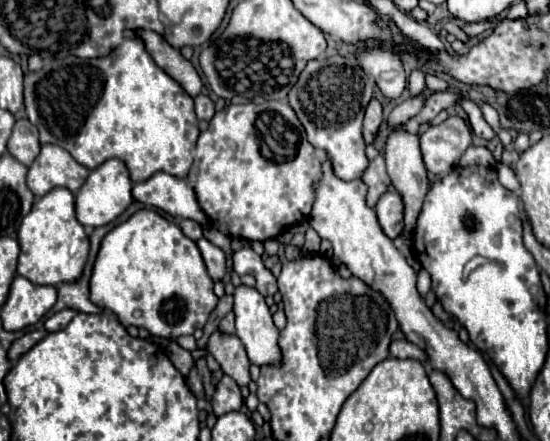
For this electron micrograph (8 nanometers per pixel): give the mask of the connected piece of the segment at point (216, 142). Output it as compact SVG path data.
M268 100L264 104L230 104L226 106L224 110L216 112L214 118L210 120L210 126L206 132L200 134L198 142L196 142L196 148L194 148L194 162L192 162L192 168L186 176L186 182L192 186L194 194L196 194L196 200L200 204L200 208L204 210L204 214L210 218L210 224L220 230L224 236L228 238L244 238L244 240L268 240L268 238L276 238L278 234L282 234L286 228L290 228L292 224L300 224L304 220L308 220L310 216L310 210L312 210L312 202L314 202L314 184L320 180L320 158L314 150L314 146L308 142L306 138L306 132L304 132L304 126L300 124L300 120L296 118L294 110L286 104L286 102L278 102L278 100Z

